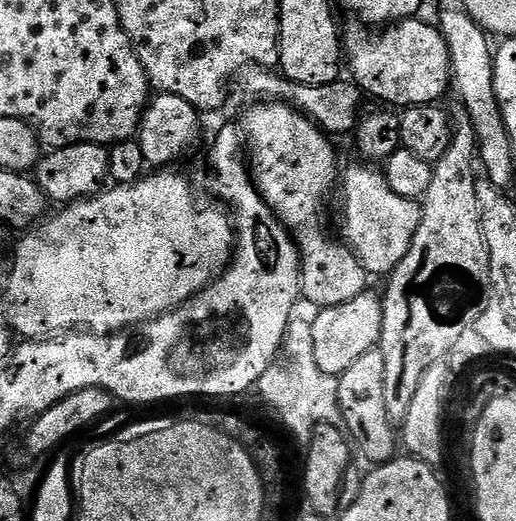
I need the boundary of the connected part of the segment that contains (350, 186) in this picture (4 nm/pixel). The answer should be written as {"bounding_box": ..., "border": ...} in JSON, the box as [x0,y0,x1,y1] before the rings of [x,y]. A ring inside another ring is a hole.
{"bounding_box":[343,163,421,275],"border":[[[365,163],[360,164],[351,166],[346,173],[345,170],[343,173],[343,189],[345,185],[345,234],[343,237],[363,263],[366,273],[389,275],[397,268],[403,255],[407,255],[415,239],[415,231],[421,222],[421,205],[412,197],[395,195],[395,191],[391,191],[384,172],[380,168],[370,167]]]}

